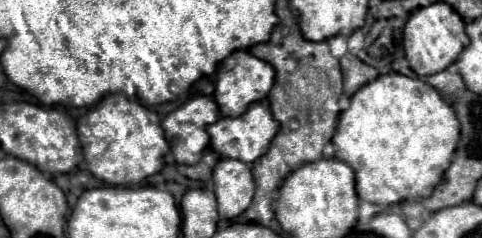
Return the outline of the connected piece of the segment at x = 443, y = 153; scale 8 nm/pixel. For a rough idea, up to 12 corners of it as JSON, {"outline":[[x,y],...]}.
{"outline":[[400,73],[340,113],[336,159],[376,205],[432,195],[458,117]]}

